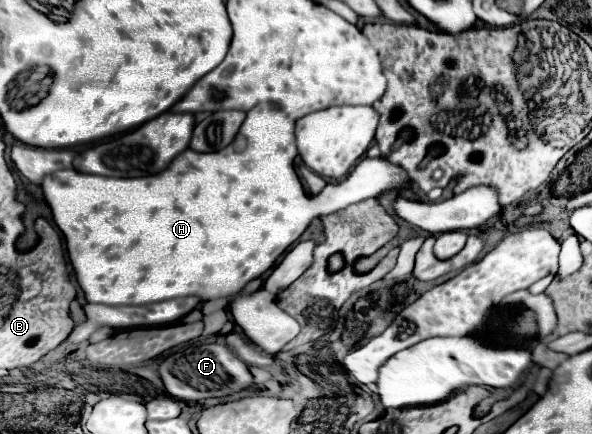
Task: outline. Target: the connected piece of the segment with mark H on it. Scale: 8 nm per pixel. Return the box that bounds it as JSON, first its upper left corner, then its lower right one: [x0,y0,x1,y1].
[40,104,410,306]

